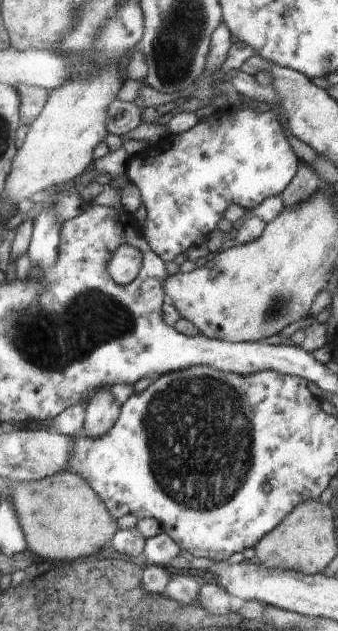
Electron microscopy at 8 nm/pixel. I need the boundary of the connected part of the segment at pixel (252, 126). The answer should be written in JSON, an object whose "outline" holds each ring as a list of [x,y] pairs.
{"outline":[[[243,103],[240,107],[233,107],[231,108],[231,112],[222,113],[218,117],[204,117],[198,120],[194,127],[185,132],[179,134],[169,133],[158,142],[157,147],[148,148],[138,155],[134,155],[128,161],[125,171],[127,179],[140,189],[141,203],[146,207],[147,211],[145,220],[146,230],[143,231],[144,237],[146,237],[151,248],[164,261],[174,261],[177,255],[184,253],[189,247],[198,247],[206,242],[208,233],[217,227],[216,224],[220,221],[230,203],[236,203],[240,207],[244,207],[244,209],[251,210],[254,205],[260,205],[264,199],[272,197],[272,195],[280,195],[286,189],[288,183],[292,181],[292,177],[296,175],[296,171],[298,171],[298,157],[292,151],[292,147],[288,145],[288,139],[284,135],[284,129],[282,129],[282,125],[278,121],[278,116],[272,110],[265,113],[258,112],[250,104]]]}

